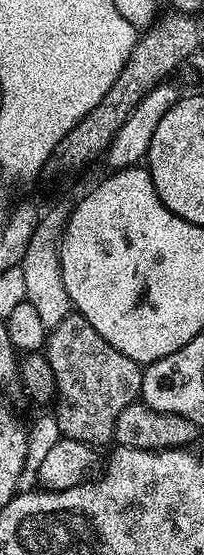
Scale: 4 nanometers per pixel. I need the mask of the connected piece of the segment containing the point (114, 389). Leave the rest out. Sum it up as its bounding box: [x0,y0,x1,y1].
[42,313,144,449]

